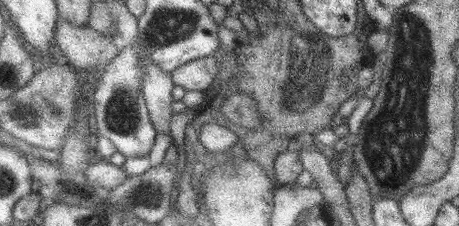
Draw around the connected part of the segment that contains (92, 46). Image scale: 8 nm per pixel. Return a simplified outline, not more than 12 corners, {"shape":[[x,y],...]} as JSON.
{"shape":[[61,17],[54,39],[79,71],[104,70],[127,47]]}

